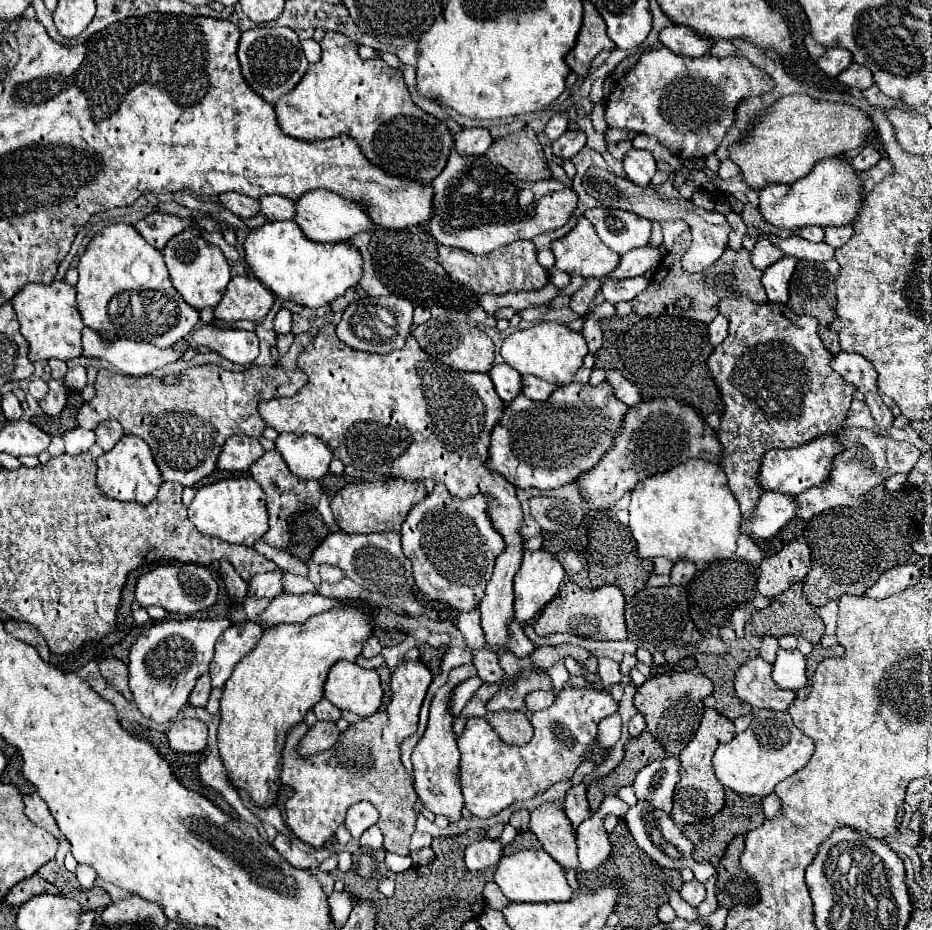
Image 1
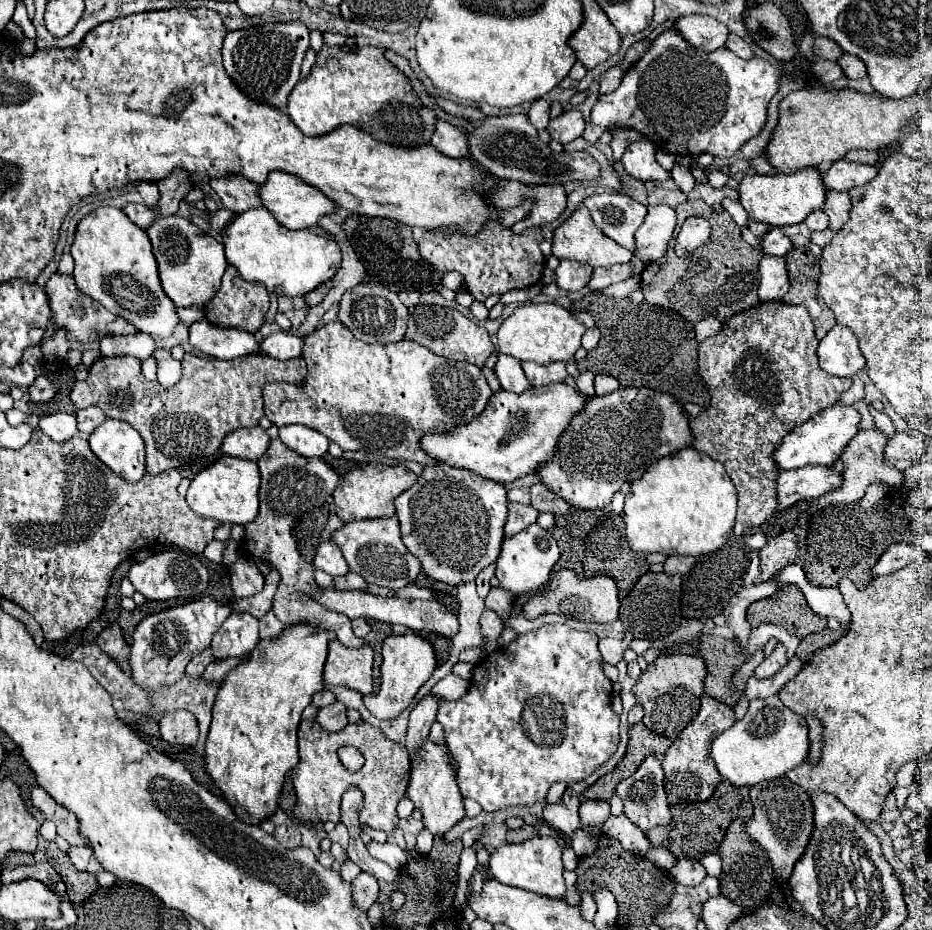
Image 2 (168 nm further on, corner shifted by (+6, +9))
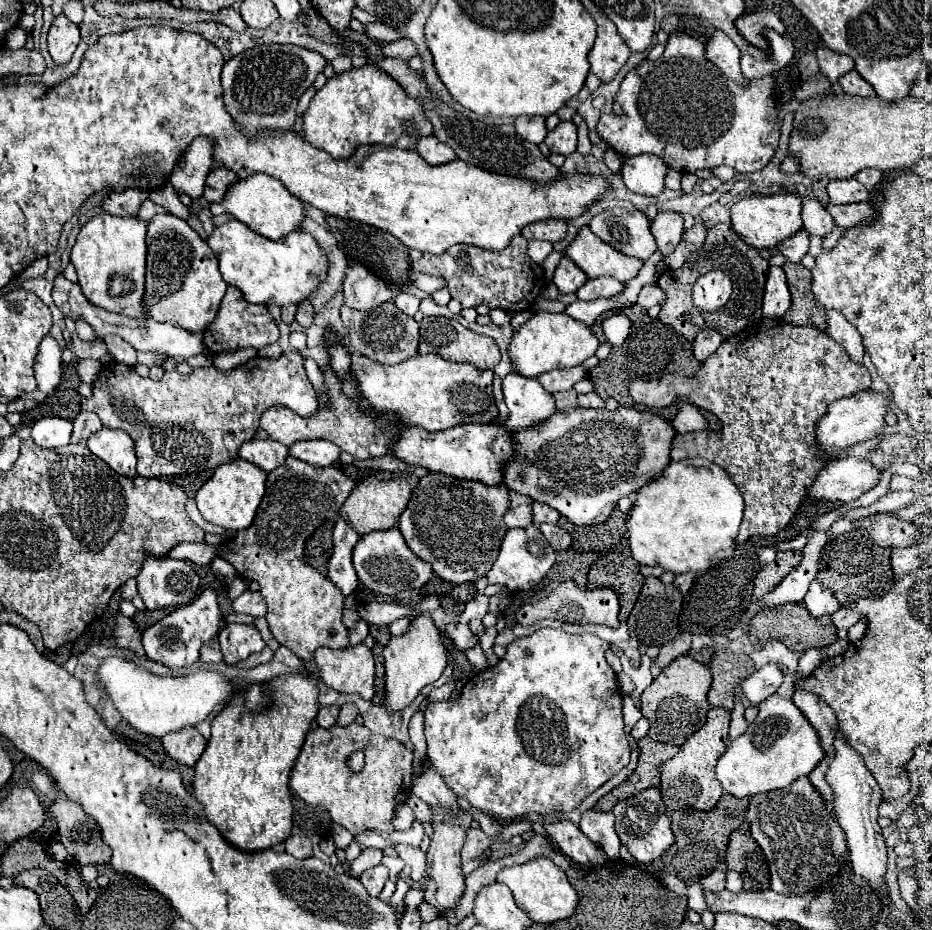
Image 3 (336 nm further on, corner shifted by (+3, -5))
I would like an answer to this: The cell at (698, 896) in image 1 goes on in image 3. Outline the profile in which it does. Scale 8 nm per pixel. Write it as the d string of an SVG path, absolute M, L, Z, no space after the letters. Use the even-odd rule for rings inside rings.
M714 870L702 880L702 890L708 892L720 892L724 890L724 870Z

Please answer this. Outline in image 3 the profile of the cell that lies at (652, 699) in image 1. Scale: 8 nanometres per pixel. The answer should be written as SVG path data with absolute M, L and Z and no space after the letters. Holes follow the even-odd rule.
M680 656L670 666L666 666L660 672L660 676L654 678L654 682L640 696L642 716L650 722L648 738L664 744L682 746L688 736L702 728L702 724L706 722L706 714L710 710L710 704L706 702L710 682L710 668L692 660L690 656Z

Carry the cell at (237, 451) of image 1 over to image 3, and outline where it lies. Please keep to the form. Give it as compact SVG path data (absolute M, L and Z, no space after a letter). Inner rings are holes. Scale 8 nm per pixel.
M270 438L268 440L250 440L238 452L238 458L256 464L264 472L272 472L274 468L282 466L286 456L288 456L288 446L284 446L276 440L270 440Z

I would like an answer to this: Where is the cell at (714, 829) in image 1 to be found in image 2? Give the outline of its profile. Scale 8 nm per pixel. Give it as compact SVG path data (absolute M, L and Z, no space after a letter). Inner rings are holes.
M723 780L713 796L705 802L697 804L675 804L671 806L673 822L671 822L671 832L669 832L669 850L677 860L691 858L691 860L701 860L705 854L715 854L727 826L735 818L749 820L753 816L753 806L749 800L749 788L747 786L733 786L731 782Z

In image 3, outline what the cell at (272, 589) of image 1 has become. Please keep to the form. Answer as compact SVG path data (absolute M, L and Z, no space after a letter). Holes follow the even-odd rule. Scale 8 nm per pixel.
M246 590L244 594L240 594L240 596L232 602L232 608L234 608L236 612L250 614L250 616L264 616L264 614L266 614L264 596L262 596L260 592L252 592L252 590Z

